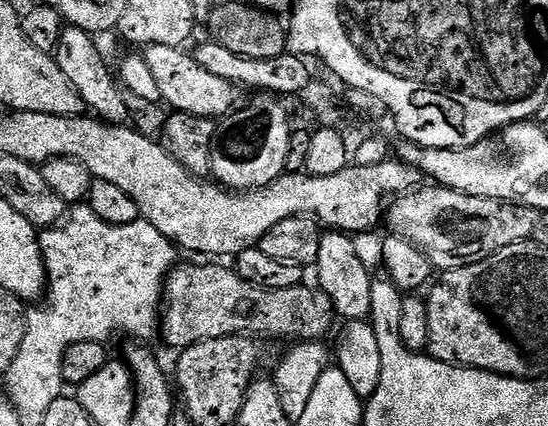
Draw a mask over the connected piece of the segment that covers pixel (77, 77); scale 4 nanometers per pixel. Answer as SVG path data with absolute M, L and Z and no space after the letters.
M67 25L59 35L59 46L53 54L61 75L71 84L72 89L81 98L84 106L98 120L104 123L123 123L127 121L127 112L123 102L124 90L116 74L107 66L103 53L92 34L76 25Z

